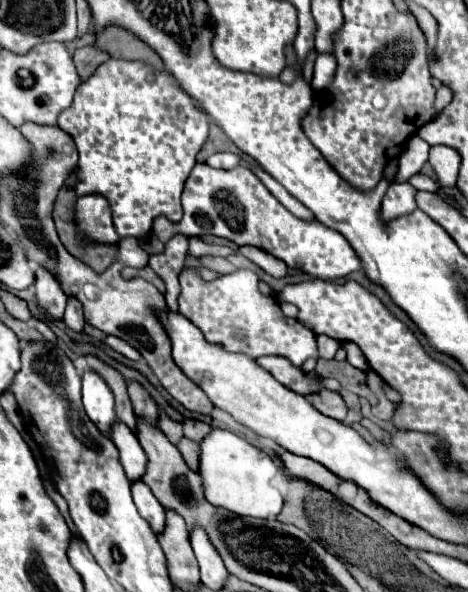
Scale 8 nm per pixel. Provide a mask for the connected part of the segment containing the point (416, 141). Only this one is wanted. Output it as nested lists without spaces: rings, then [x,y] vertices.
[[[412,136],[400,154],[400,170],[392,182],[408,182],[412,174],[419,173],[424,162],[428,160],[428,150],[430,146],[420,136]]]

